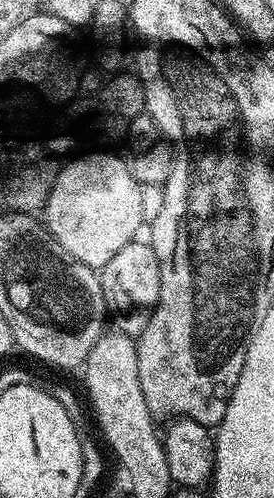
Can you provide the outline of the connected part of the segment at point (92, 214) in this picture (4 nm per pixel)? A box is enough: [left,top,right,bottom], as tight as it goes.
[44,152,144,270]

